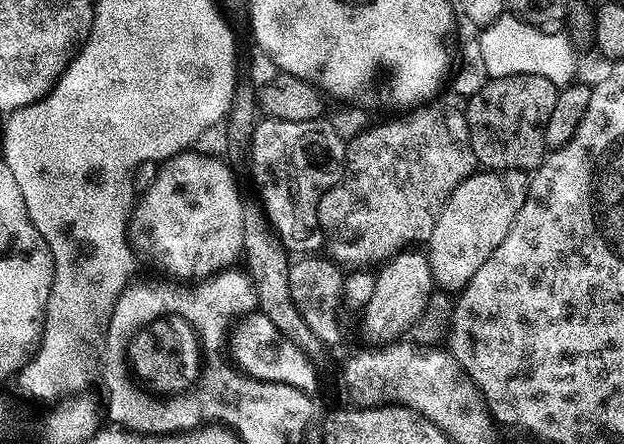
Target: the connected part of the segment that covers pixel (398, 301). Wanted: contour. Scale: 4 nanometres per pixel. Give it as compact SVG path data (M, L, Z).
M421 250L398 252L393 259L385 261L376 277L375 294L371 294L371 302L363 305L365 324L379 336L400 337L405 334L400 332L407 331L413 323L416 325L420 321L427 298L435 290L429 257Z

